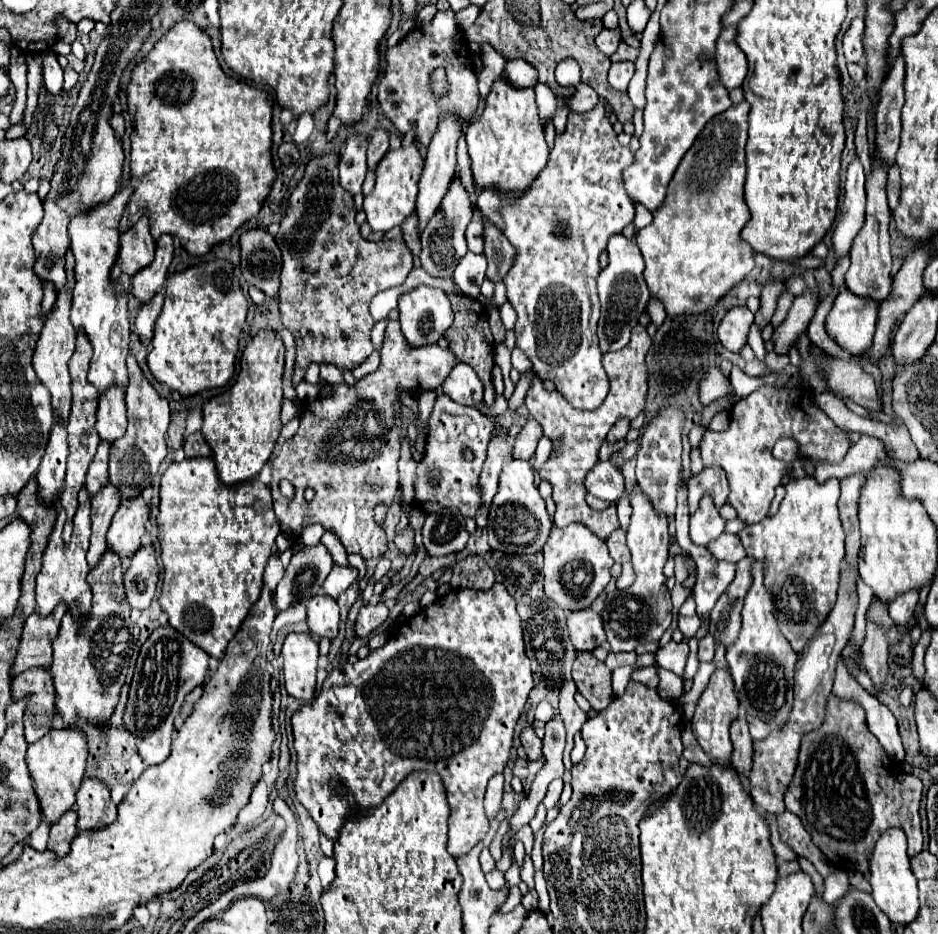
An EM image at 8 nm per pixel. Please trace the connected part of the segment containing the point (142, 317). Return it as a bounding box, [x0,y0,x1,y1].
[135,293,163,347]

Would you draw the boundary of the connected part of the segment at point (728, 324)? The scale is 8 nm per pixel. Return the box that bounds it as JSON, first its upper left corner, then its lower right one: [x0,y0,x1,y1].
[717,307,753,353]

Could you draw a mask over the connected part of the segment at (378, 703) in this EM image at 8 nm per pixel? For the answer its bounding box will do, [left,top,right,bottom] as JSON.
[291,583,533,857]

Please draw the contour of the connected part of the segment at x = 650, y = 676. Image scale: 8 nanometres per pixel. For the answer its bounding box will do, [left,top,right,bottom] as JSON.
[631,667,659,687]

